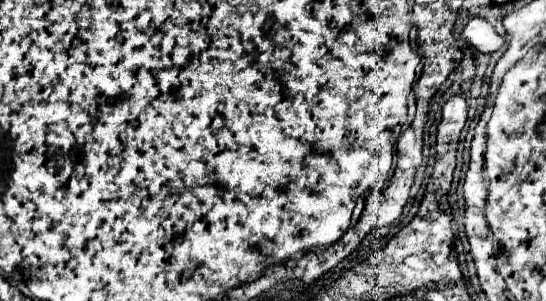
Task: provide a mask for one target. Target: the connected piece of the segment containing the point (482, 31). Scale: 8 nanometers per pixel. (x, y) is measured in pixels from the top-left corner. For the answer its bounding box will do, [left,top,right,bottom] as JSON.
[463,18,503,54]

